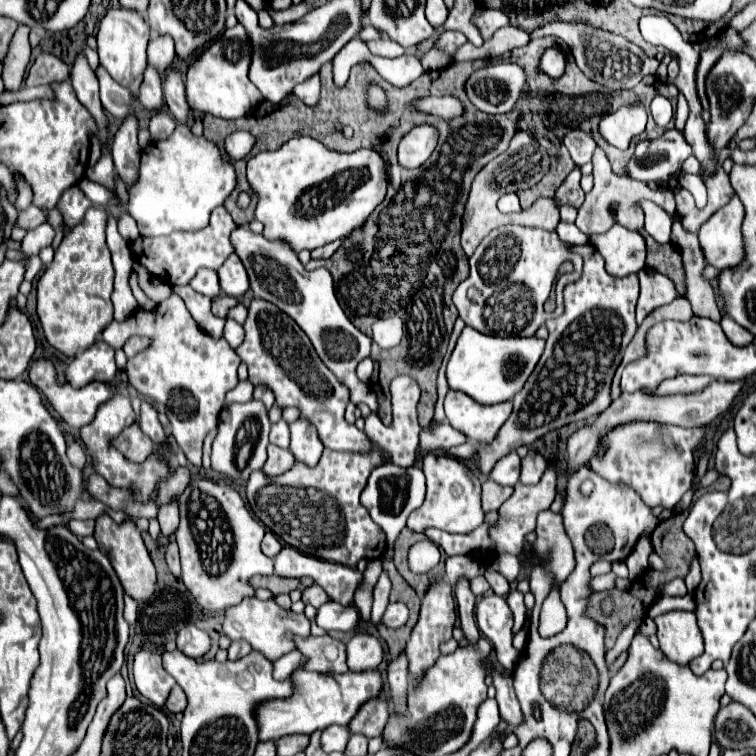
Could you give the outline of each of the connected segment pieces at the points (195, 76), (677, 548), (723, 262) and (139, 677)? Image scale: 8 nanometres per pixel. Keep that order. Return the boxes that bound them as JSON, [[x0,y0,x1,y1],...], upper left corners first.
[[186,23,260,118],[650,512,696,590],[698,196,744,268],[134,650,176,708]]

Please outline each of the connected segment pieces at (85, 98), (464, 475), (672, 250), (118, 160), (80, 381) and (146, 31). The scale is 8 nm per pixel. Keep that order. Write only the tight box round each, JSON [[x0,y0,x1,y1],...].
[[70,54,108,142],[406,452,484,534],[638,228,686,298],[112,114,140,186],[66,342,116,388],[96,8,150,94]]

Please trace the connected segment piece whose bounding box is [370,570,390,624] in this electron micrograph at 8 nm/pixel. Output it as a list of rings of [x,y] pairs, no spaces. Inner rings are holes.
[[[384,570],[374,588],[374,606],[372,606],[372,618],[370,618],[374,624],[382,620],[384,608],[388,606],[388,596],[390,596],[390,578],[388,578],[388,572]]]

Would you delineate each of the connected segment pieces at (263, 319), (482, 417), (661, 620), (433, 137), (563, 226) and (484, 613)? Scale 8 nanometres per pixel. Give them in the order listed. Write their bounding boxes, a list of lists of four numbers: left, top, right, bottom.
[[236,298,372,452],[444,390,512,442],[654,610,704,664],[398,126,438,168],[556,222,586,244],[476,594,518,670]]

